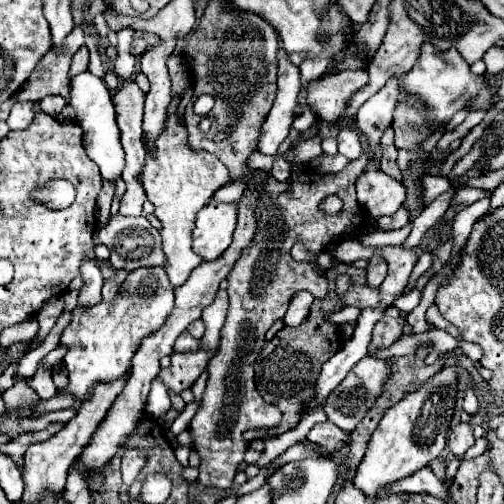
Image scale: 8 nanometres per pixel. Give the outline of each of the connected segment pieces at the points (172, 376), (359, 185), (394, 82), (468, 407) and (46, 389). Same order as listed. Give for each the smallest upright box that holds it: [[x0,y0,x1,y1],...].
[[160,344,214,394],[356,170,406,218],[356,78,400,156],[464,388,480,416],[28,362,58,400]]

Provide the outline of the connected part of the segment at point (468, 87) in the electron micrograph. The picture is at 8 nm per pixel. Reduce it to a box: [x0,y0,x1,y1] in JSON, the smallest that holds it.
[402,44,494,124]

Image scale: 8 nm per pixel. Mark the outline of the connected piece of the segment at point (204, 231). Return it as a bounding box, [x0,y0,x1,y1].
[194,200,236,260]

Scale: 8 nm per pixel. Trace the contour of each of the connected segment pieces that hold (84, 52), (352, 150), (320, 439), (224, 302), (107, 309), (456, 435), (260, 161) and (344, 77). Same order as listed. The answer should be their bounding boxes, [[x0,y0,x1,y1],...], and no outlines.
[[70,46,88,78],[338,126,362,160],[308,422,350,454],[200,290,228,350],[60,266,174,402],[448,422,474,458],[248,150,274,170],[308,70,368,124]]

